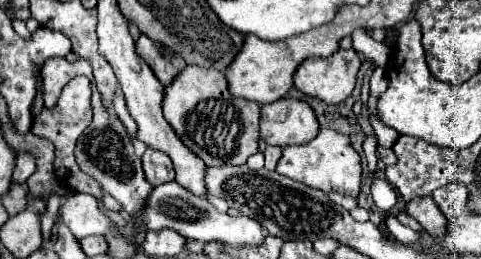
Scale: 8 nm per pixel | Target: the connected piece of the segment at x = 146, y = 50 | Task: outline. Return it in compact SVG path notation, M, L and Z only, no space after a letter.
M144 33L136 41L136 51L150 65L150 69L154 71L154 75L158 77L158 81L162 85L168 85L186 67L184 59L180 55L176 55L172 49L164 47L162 43L148 39L148 35L144 35Z

